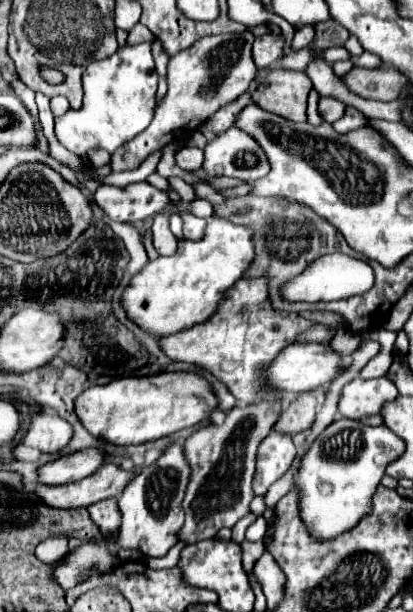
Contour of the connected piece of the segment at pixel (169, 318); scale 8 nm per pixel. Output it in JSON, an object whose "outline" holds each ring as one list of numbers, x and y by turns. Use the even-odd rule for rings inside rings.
{"outline":[[208,218,200,240,178,240,178,250,172,256,150,260,124,292,124,308,128,316,146,332,170,336,198,322,206,322,218,308,226,292,242,280,254,260,254,232,246,226,236,226,230,220]]}

